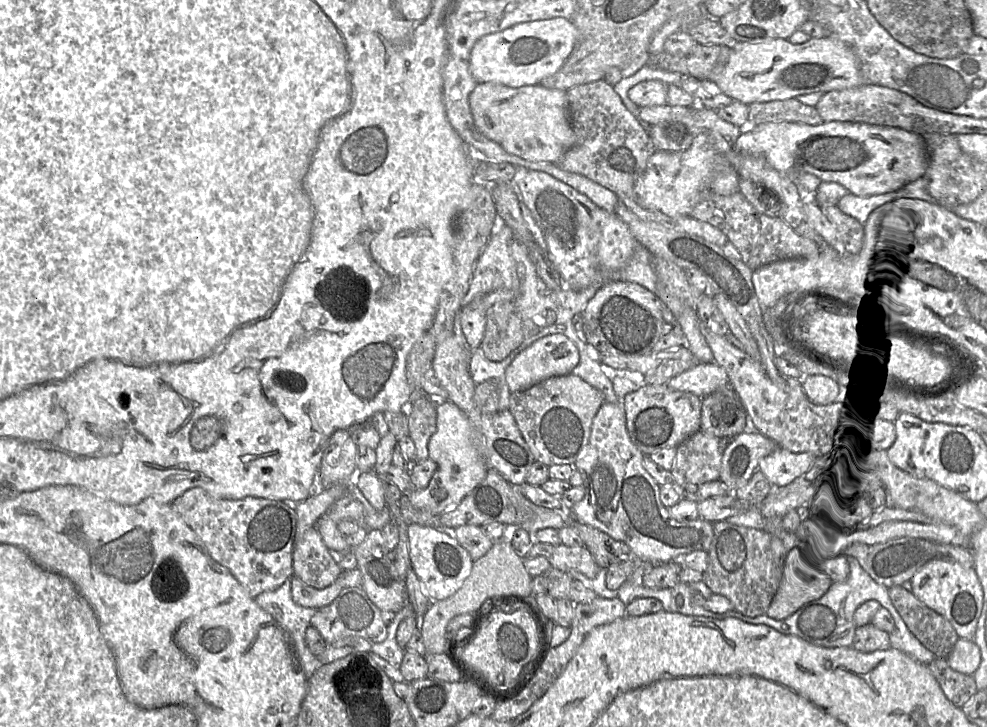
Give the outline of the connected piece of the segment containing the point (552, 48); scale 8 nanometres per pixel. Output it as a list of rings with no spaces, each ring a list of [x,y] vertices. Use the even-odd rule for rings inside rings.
[[[565,18],[520,23],[480,38],[470,53],[470,72],[478,84],[493,82],[512,88],[536,85],[560,70],[578,40],[577,28]]]

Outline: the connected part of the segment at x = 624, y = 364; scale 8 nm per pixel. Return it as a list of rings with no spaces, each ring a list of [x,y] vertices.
[[[683,346],[642,357],[617,357],[611,355],[597,356],[603,366],[614,370],[639,372],[643,375],[654,370],[665,361],[693,358],[693,354],[689,348]]]

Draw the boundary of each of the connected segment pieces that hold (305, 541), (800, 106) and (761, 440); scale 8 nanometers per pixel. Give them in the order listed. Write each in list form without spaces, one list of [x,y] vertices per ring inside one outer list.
[[[316,526],[307,529],[301,538],[294,537],[292,568],[292,577],[316,589],[334,583],[341,572]]]
[[[797,99],[753,103],[749,108],[749,124],[752,126],[780,122],[808,125],[825,123],[816,107],[805,105]]]
[[[755,430],[743,432],[732,439],[722,453],[719,480],[733,494],[752,478],[760,461],[778,447],[775,441]]]

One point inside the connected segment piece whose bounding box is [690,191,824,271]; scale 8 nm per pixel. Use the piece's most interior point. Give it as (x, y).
(762, 240)

